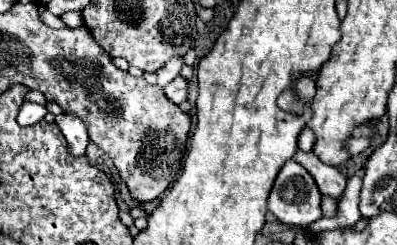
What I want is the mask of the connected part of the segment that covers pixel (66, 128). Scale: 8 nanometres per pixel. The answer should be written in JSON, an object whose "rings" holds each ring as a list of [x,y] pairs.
{"rings":[[[62,113],[60,116],[56,116],[56,124],[60,126],[64,138],[68,140],[72,154],[82,156],[88,146],[88,130],[86,130],[86,124],[82,122],[82,118],[78,118],[74,114]]]}

